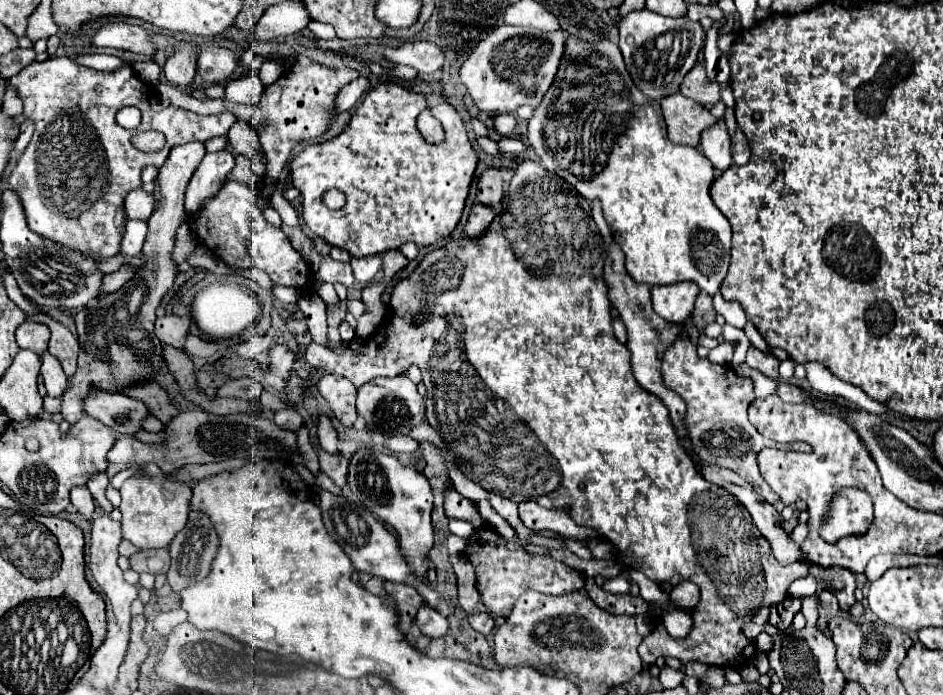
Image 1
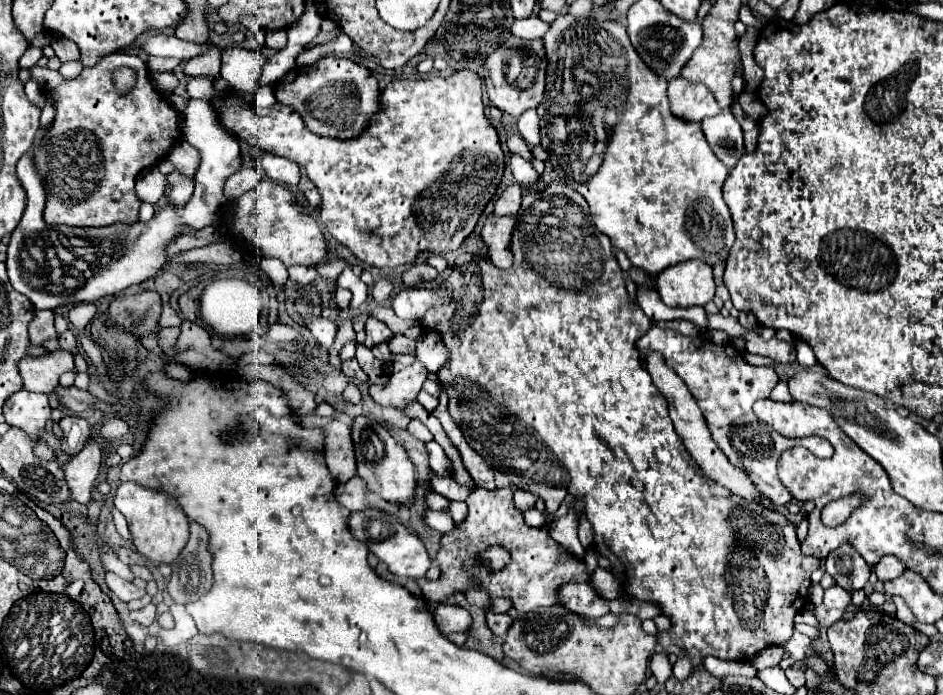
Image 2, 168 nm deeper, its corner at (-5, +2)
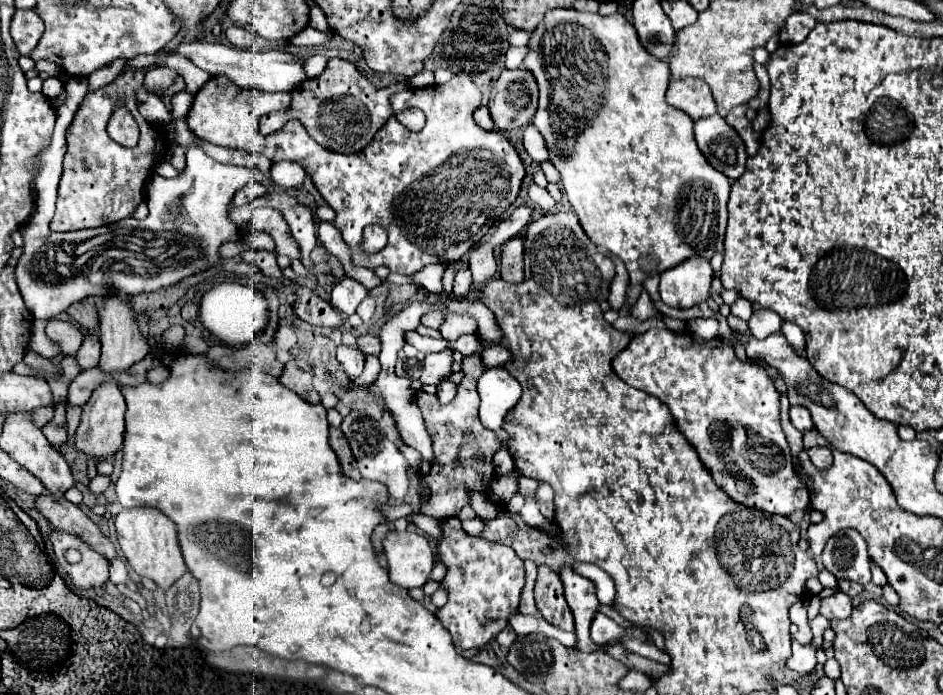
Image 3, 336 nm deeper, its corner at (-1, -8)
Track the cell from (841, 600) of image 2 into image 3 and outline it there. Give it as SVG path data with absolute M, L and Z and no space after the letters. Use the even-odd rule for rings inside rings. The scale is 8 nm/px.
M836 593L832 597L822 599L820 605L820 615L826 619L848 619L852 613L852 599L846 593Z

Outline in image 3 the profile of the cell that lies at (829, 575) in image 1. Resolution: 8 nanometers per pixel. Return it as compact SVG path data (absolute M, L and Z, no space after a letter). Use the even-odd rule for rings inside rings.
M842 529L830 537L822 551L824 567L838 579L850 579L866 585L870 581L870 555L868 545L858 531Z

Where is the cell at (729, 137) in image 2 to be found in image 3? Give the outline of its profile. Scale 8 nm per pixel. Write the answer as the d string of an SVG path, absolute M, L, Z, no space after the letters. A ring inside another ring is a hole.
M718 113L694 123L694 135L698 149L708 159L708 163L724 173L730 181L736 181L746 171L746 145Z

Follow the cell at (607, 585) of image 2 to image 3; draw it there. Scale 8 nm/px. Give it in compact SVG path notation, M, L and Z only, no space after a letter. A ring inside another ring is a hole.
M562 567L560 579L564 583L564 597L574 615L574 633L576 633L576 649L586 653L604 653L604 647L590 639L590 623L598 611L596 587L592 581L574 573L570 567Z

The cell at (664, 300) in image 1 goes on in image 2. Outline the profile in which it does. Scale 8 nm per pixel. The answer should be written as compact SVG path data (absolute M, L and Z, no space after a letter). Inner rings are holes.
M686 261L664 269L656 277L660 299L668 307L694 307L706 305L714 297L712 267L704 261Z

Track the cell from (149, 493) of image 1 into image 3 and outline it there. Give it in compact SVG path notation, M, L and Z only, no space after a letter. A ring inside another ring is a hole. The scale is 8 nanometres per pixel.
M150 507L122 509L116 515L116 533L118 533L118 543L130 567L140 577L152 579L160 589L168 589L172 583L176 583L186 573L186 565L184 565L180 545L178 545L176 525L170 523L170 519L162 515L160 511L150 509Z

